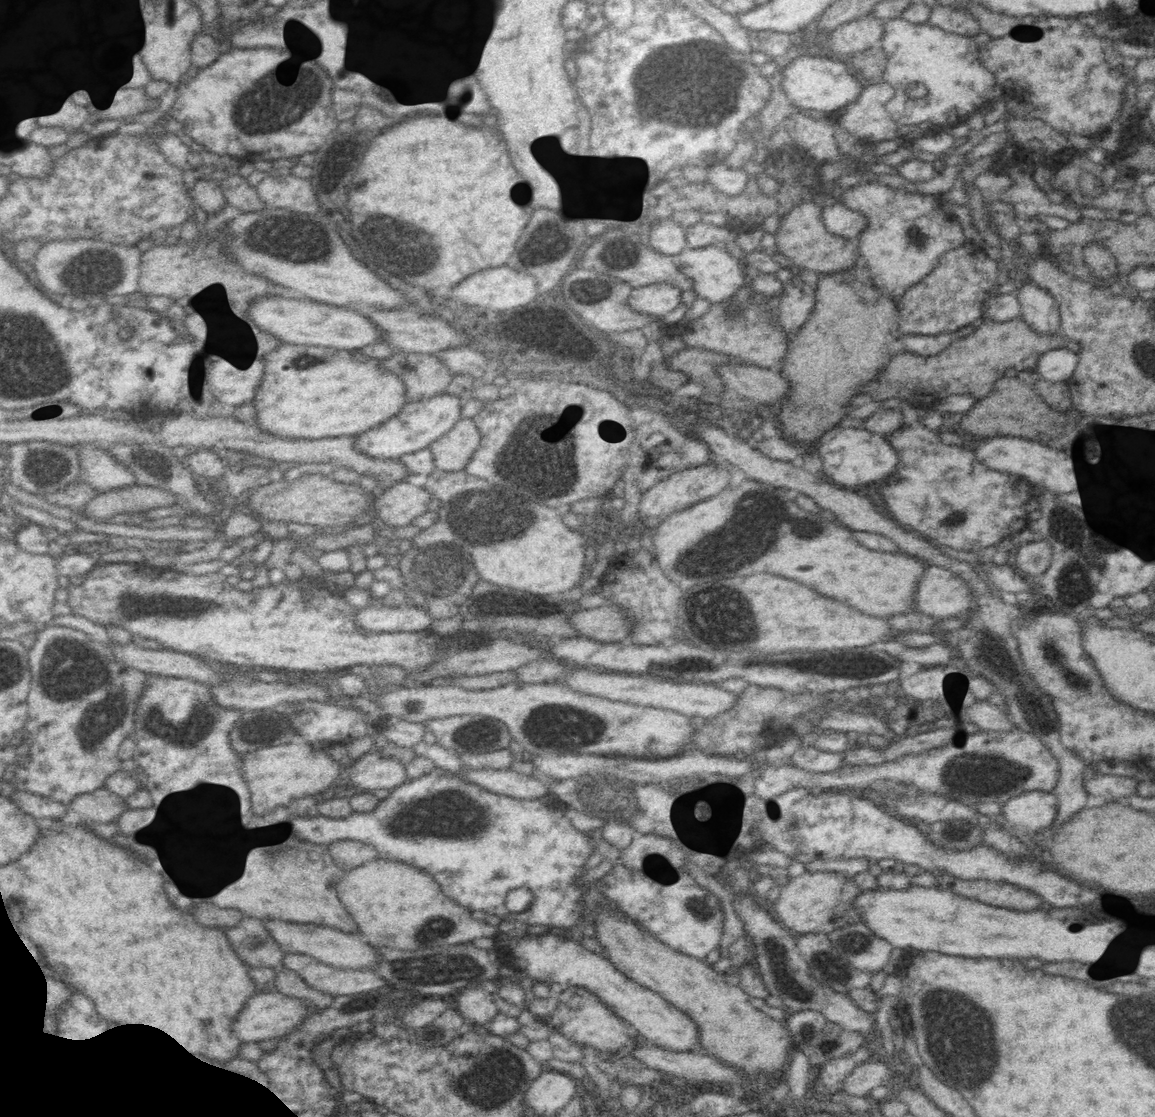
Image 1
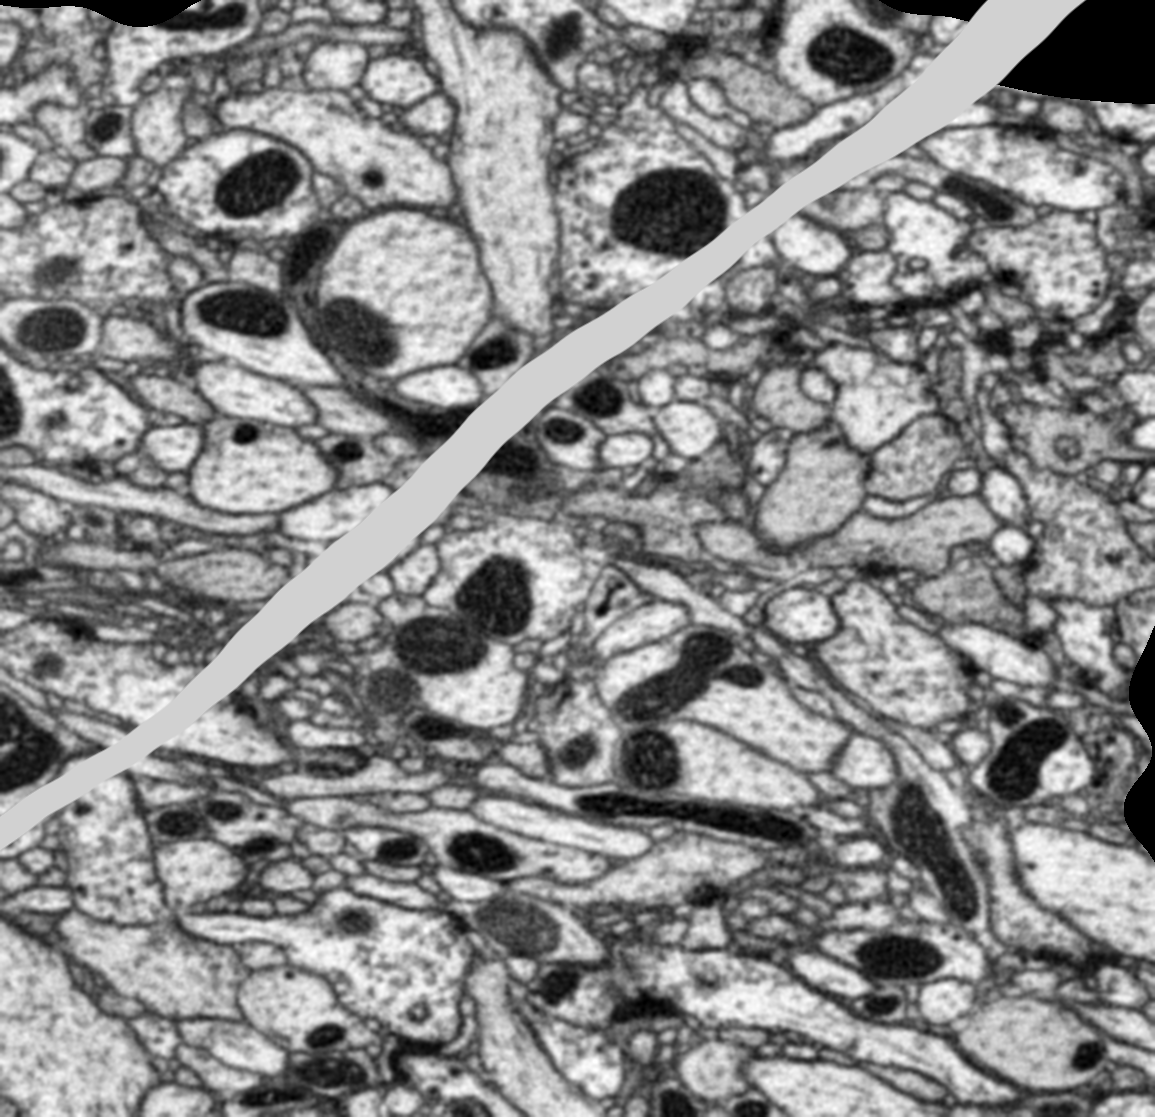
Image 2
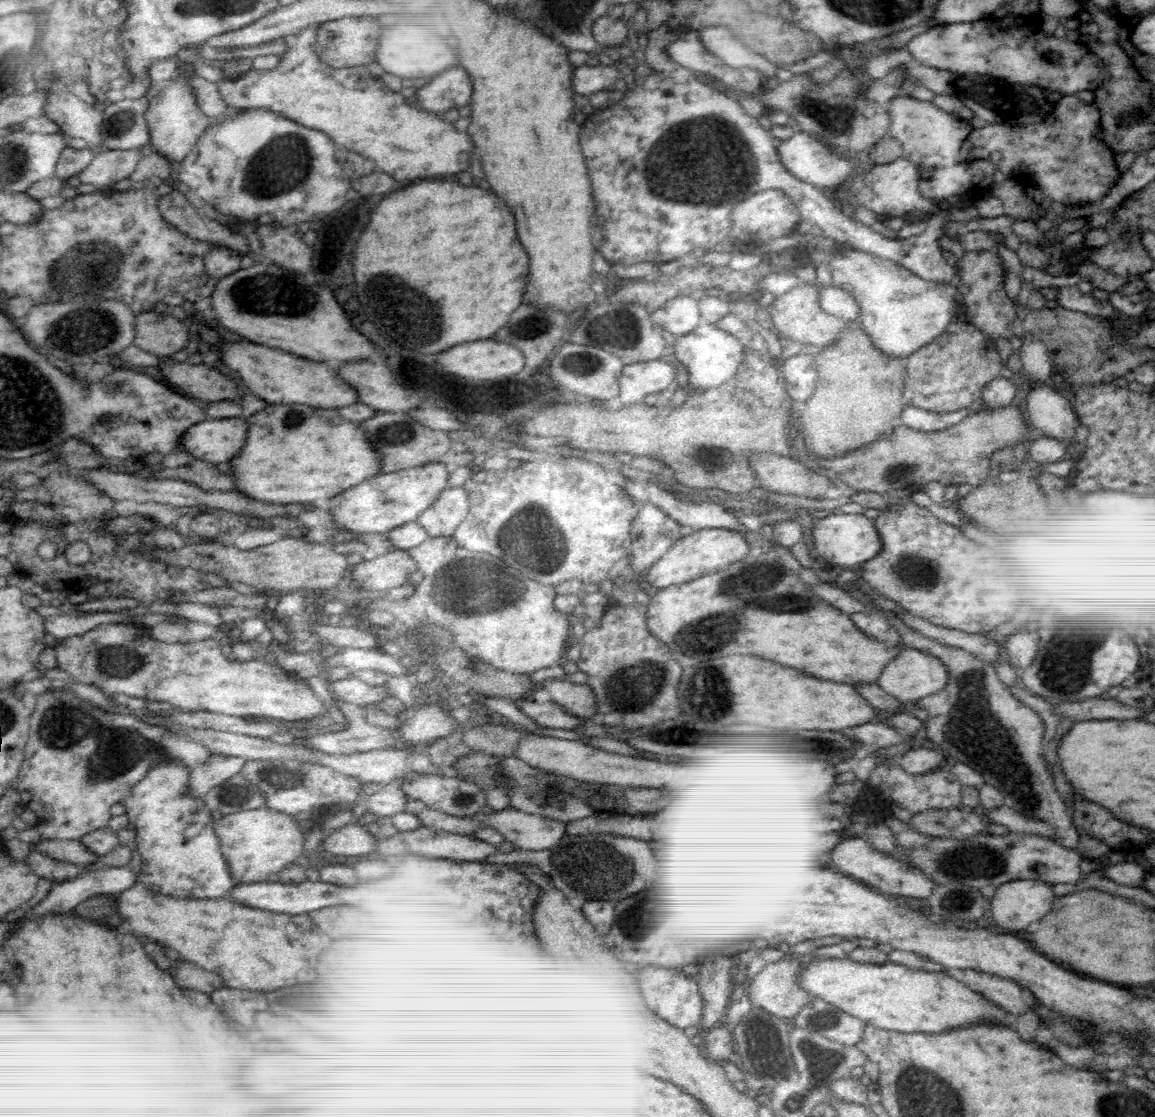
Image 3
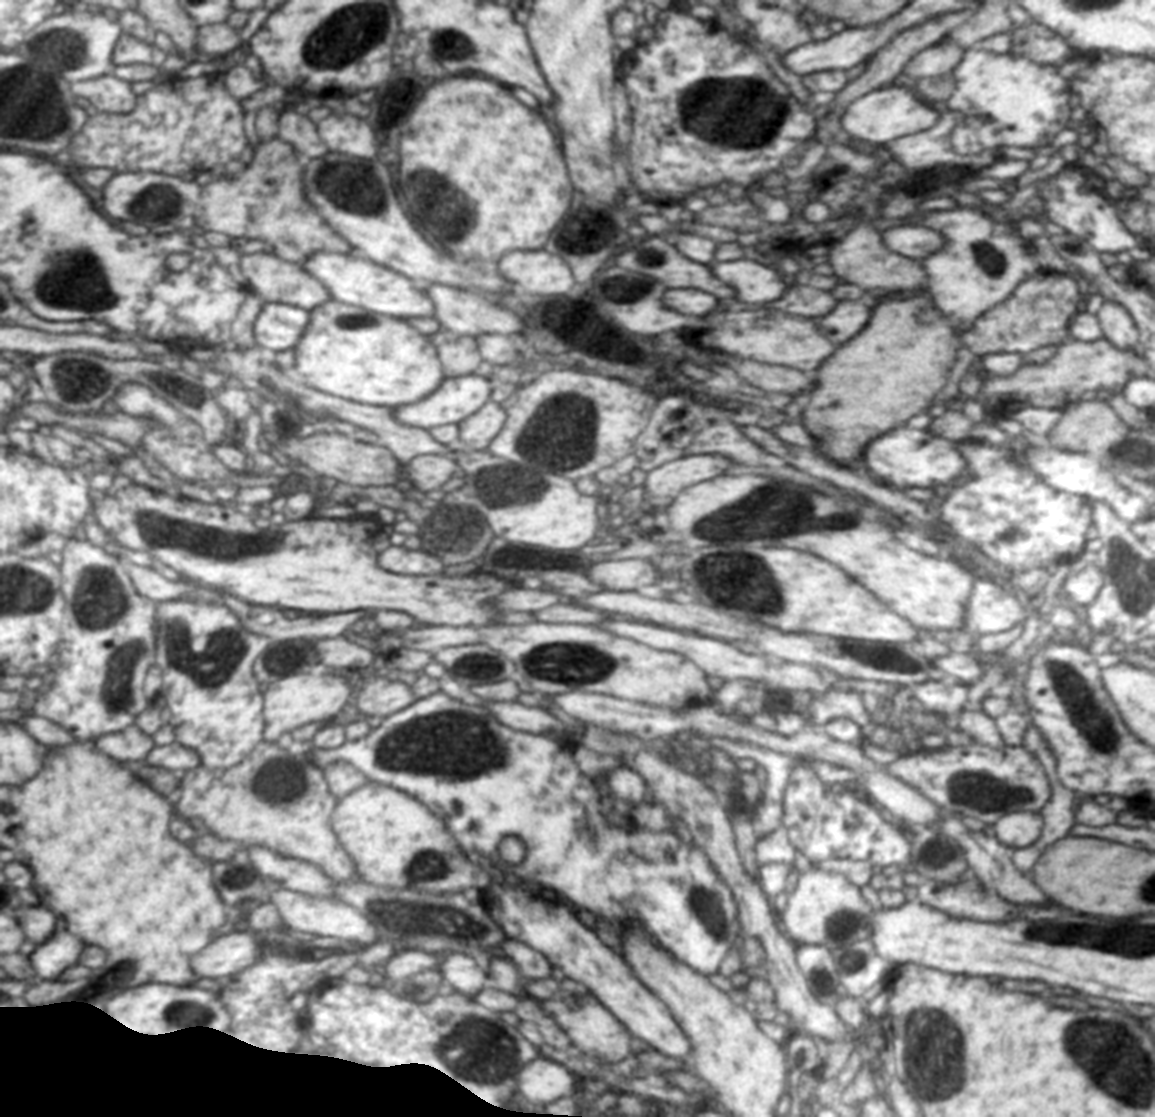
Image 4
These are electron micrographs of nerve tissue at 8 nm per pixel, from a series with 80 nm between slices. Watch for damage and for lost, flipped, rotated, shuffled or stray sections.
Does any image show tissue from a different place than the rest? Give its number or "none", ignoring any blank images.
none

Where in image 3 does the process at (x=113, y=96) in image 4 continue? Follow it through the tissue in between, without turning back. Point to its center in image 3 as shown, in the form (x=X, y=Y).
(x=19, y=209)

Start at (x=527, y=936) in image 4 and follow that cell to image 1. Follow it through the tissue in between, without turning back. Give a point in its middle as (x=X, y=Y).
(x=550, y=959)

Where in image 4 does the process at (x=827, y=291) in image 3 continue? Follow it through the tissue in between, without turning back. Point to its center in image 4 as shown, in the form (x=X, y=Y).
(x=915, y=242)

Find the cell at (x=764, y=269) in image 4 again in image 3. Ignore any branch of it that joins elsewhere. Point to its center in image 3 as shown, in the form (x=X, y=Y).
(x=712, y=357)

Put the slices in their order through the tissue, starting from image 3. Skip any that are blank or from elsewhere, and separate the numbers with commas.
3, 2, 1, 4

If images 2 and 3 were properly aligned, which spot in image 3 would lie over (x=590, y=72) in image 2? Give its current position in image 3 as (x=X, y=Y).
(x=607, y=26)

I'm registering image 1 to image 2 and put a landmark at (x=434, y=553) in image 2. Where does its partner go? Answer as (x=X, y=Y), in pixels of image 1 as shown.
(x=467, y=426)

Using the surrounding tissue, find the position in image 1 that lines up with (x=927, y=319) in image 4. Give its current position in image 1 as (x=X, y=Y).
(x=865, y=306)

